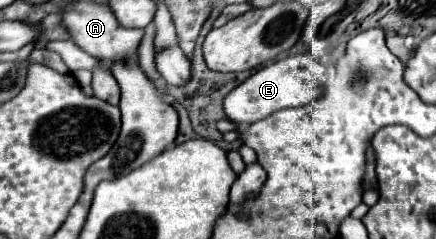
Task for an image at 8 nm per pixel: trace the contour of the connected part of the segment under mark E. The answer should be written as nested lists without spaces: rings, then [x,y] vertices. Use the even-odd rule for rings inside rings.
[[[298,53],[298,55],[274,61],[258,69],[244,83],[232,89],[224,99],[224,111],[230,121],[250,125],[260,119],[266,119],[274,111],[280,111],[286,107],[308,105],[314,97],[320,97],[324,93],[326,83],[328,83],[326,67],[320,61],[316,61],[310,53]],[[302,79],[314,79],[314,89],[302,89]]]

